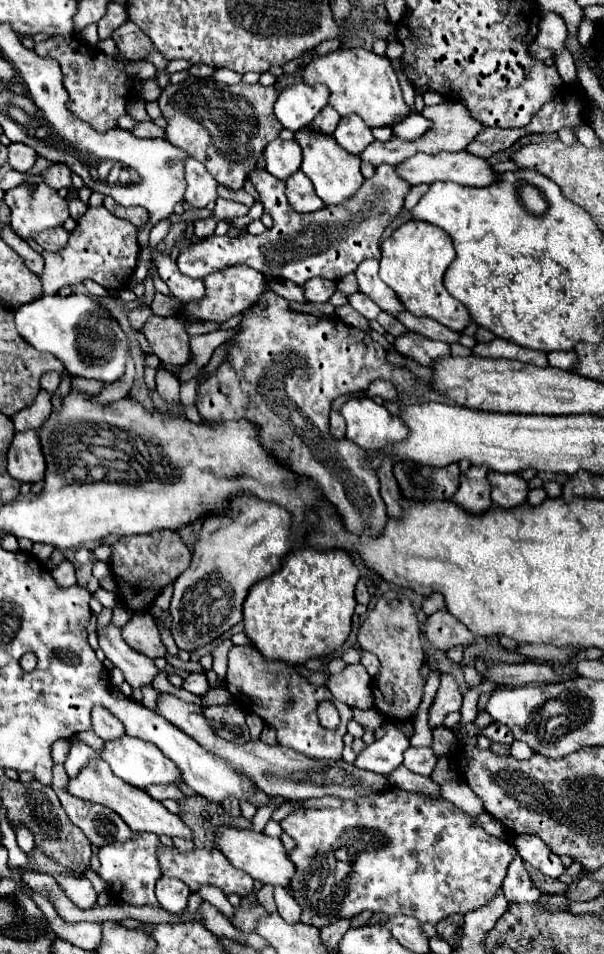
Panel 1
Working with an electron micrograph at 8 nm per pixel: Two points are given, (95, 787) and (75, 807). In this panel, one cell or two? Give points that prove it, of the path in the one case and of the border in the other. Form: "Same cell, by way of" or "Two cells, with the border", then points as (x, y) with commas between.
Two cells, with the border (70, 779), (67, 788), (73, 796), (107, 806), (107, 808), (119, 814), (134, 833)

